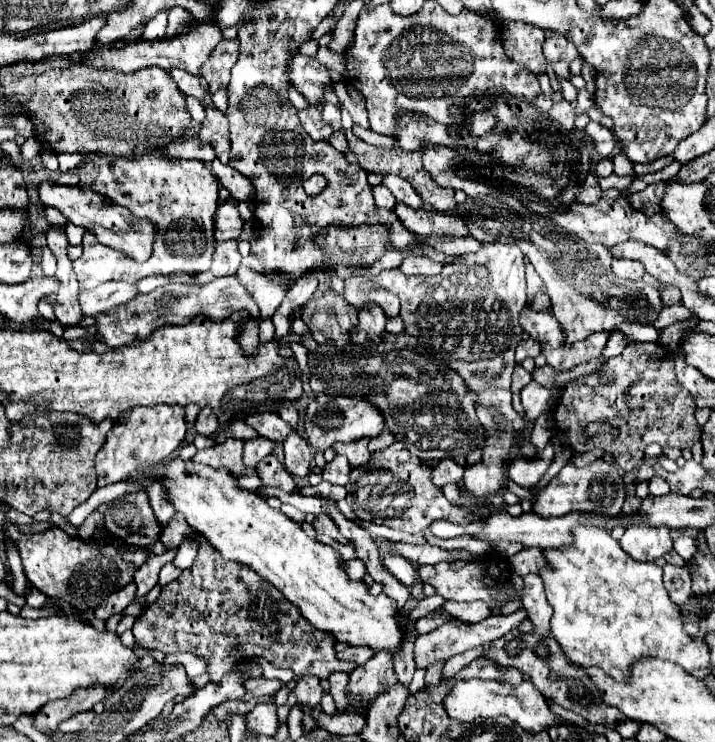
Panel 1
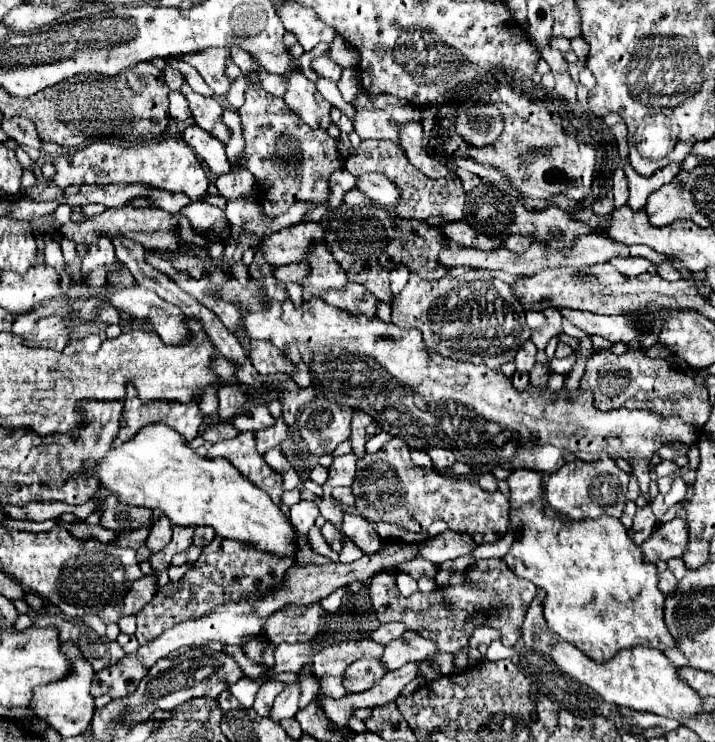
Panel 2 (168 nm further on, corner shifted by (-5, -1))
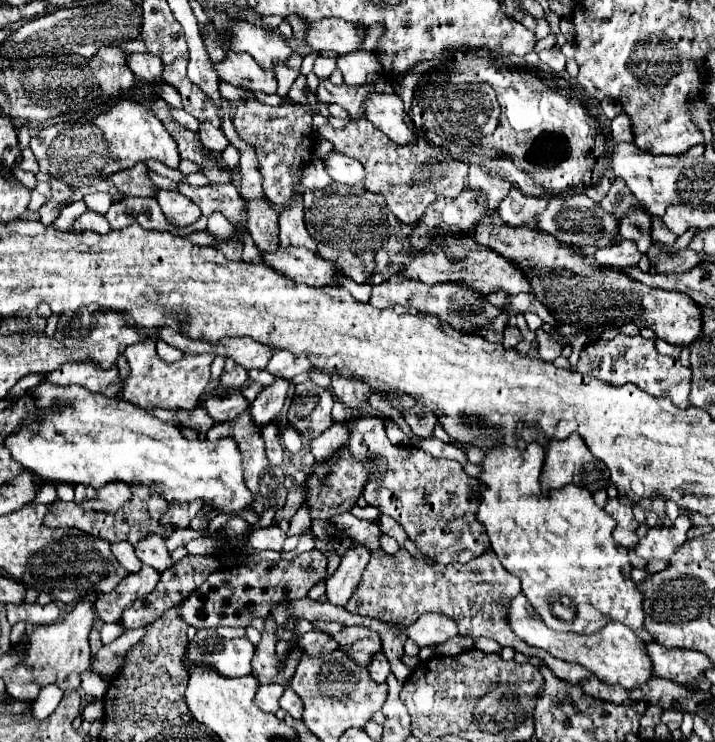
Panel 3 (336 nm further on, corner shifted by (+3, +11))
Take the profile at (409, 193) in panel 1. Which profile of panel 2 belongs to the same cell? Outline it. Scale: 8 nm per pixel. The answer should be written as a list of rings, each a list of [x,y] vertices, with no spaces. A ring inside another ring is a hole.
[[[360,174],[356,188],[380,208],[392,208],[394,200],[398,200],[398,190],[394,190],[394,184],[386,182],[384,176],[378,174]]]

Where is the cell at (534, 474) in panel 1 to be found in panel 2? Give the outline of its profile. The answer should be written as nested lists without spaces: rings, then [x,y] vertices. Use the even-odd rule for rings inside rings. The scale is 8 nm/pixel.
[[[528,468],[512,470],[508,476],[508,488],[510,488],[510,522],[514,534],[518,534],[520,524],[520,536],[514,538],[514,544],[510,552],[504,556],[508,568],[524,580],[530,580],[536,588],[540,588],[546,596],[542,602],[544,618],[548,622],[548,628],[558,634],[562,640],[574,644],[580,648],[586,656],[590,656],[594,662],[610,660],[618,648],[632,648],[632,646],[648,646],[648,648],[676,648],[674,638],[670,636],[666,622],[664,622],[664,594],[656,588],[658,574],[654,564],[646,564],[642,550],[632,542],[628,536],[628,530],[620,524],[618,518],[600,516],[596,520],[568,520],[562,522],[558,518],[546,516],[546,500],[542,490],[544,474]]]

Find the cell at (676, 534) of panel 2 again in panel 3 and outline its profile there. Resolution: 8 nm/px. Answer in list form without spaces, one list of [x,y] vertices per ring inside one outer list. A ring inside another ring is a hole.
[[[680,515],[672,526],[650,528],[648,534],[634,548],[636,556],[644,560],[650,560],[650,558],[668,560],[686,542],[686,532],[690,530],[690,526],[692,526],[690,518]]]

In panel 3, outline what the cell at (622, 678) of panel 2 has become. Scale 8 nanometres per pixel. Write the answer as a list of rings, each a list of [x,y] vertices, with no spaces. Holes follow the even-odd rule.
[[[518,594],[512,600],[510,612],[508,612],[508,622],[510,622],[510,628],[516,632],[516,636],[522,638],[524,642],[528,642],[530,646],[544,648],[554,658],[560,658],[564,662],[580,664],[582,668],[590,670],[600,682],[604,682],[608,686],[620,684],[626,690],[634,690],[638,686],[648,684],[654,678],[652,660],[646,652],[646,642],[642,638],[638,638],[636,632],[626,628],[624,624],[610,622],[606,628],[602,628],[602,632],[596,632],[590,636],[570,634],[570,632],[554,632],[542,624],[542,618],[534,612],[530,602],[522,594]]]

